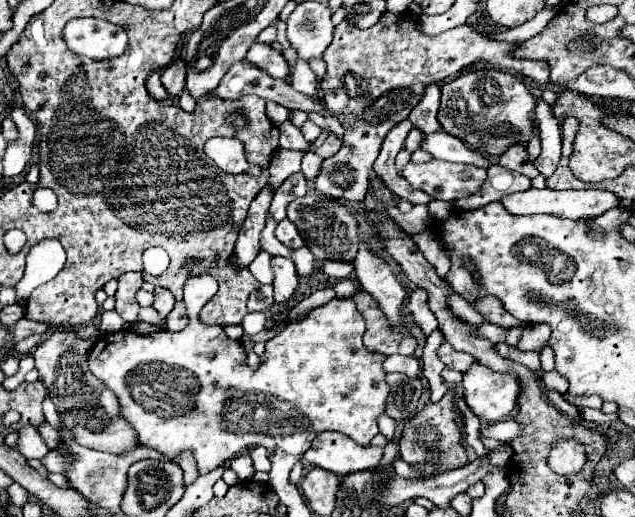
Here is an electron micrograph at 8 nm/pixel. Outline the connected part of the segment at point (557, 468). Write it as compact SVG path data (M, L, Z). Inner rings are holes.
M558 438L550 450L548 464L556 474L562 474L562 476L578 474L586 464L586 450L580 440Z

